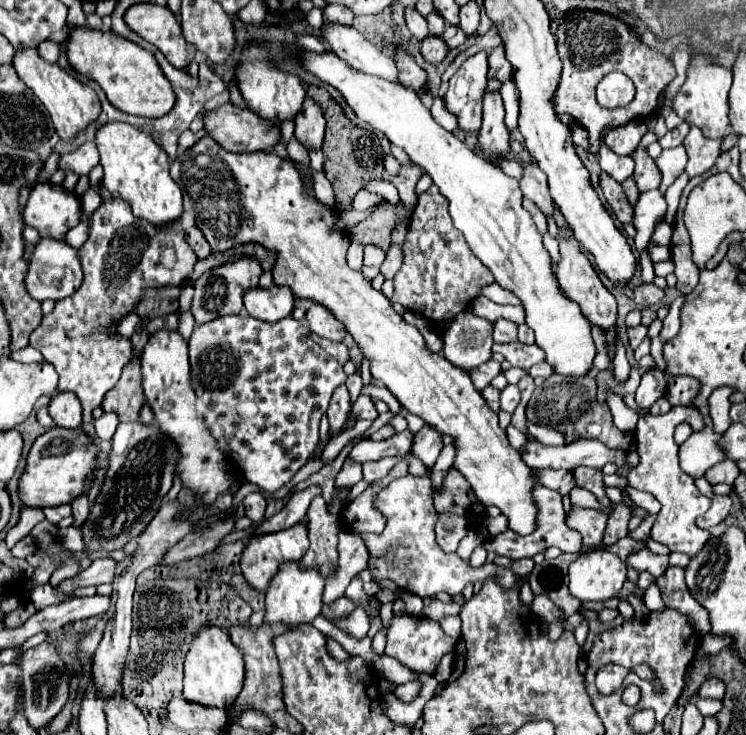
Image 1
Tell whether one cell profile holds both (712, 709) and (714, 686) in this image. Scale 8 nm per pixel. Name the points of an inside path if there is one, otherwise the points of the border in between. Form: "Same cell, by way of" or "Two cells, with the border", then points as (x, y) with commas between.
Two cells, with the border (697, 693), (702, 698), (712, 698), (722, 701)

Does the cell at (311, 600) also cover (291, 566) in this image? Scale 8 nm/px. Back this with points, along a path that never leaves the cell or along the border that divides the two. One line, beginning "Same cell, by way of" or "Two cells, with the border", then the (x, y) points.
Same cell, by way of (303, 597)

